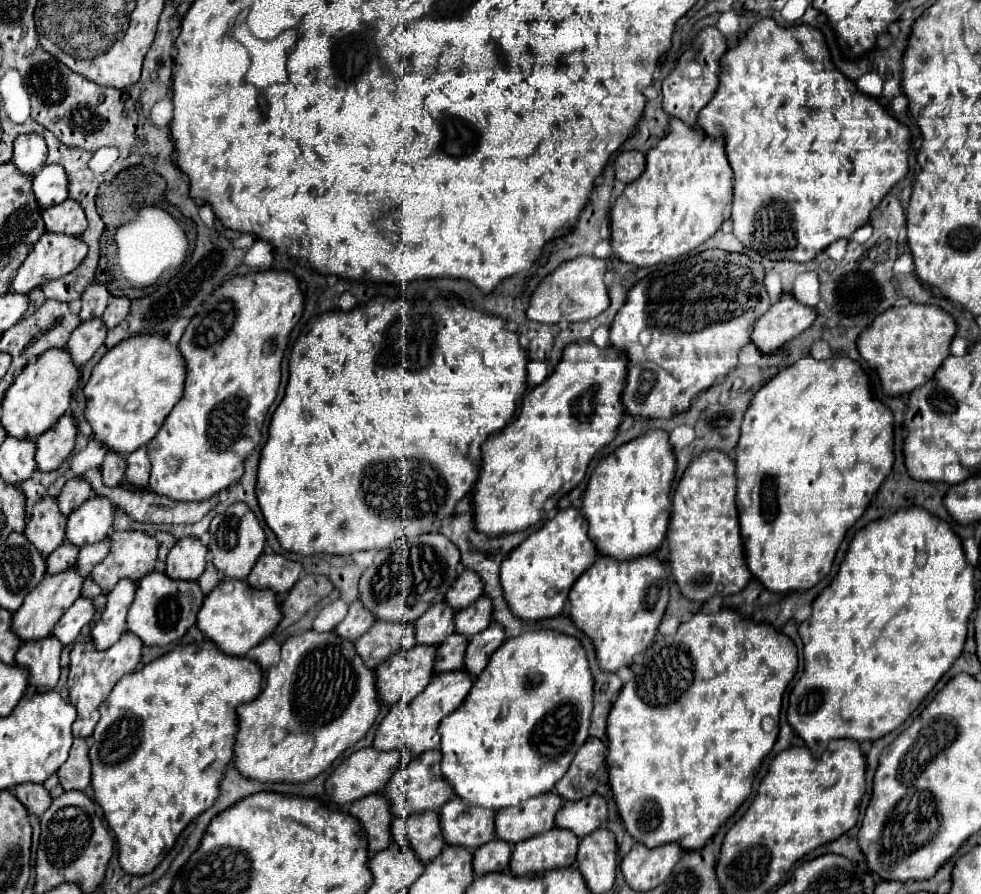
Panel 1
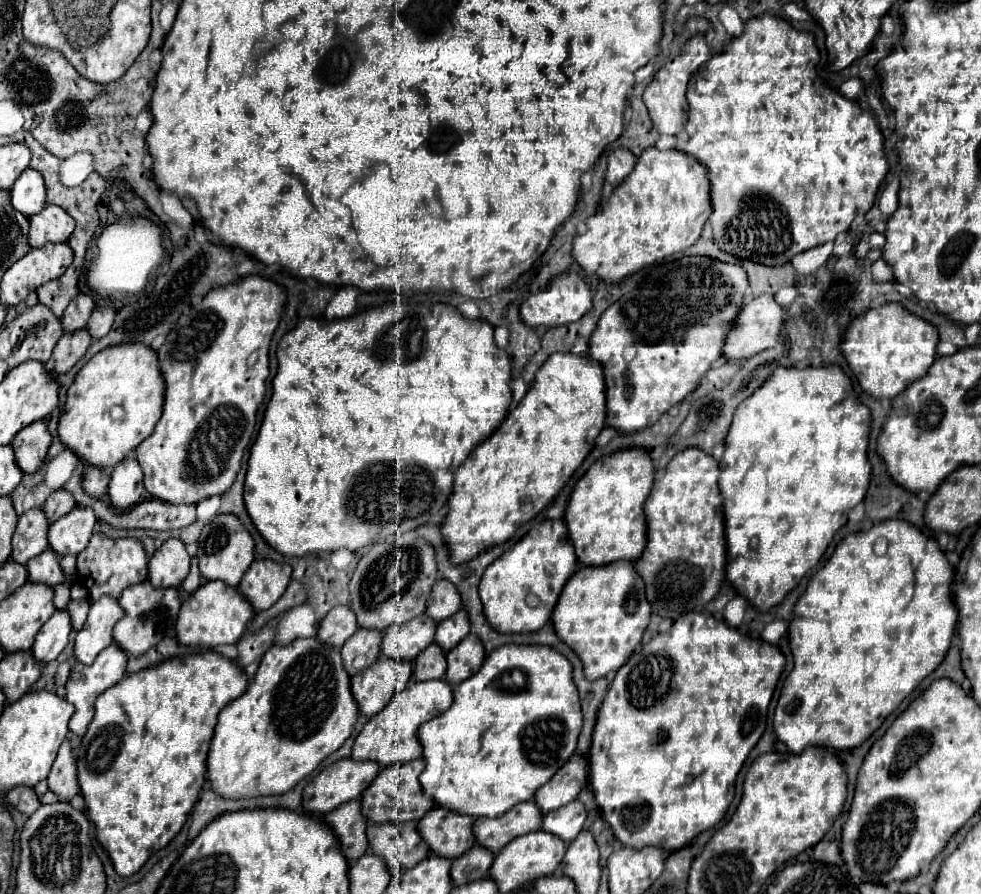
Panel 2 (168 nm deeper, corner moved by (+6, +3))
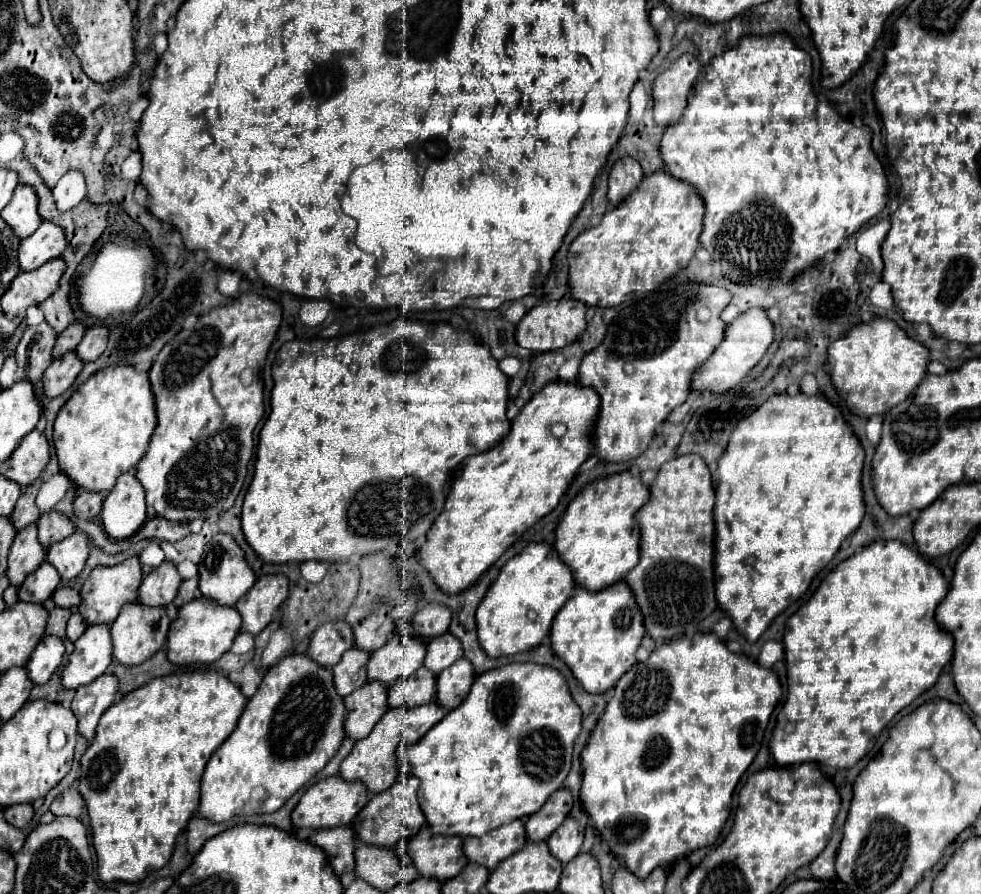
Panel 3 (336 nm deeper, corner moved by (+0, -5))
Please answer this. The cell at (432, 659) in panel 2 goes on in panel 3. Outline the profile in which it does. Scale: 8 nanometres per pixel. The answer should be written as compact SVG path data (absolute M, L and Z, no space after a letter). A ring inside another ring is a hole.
M420 667L416 675L396 681L390 687L390 707L412 707L434 701L436 695L436 675L426 667Z

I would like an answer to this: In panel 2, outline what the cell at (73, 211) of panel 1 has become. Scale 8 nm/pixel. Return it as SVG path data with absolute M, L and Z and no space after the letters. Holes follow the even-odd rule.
M46 205L40 213L30 217L28 243L38 249L46 243L62 243L74 231L74 219L56 205Z

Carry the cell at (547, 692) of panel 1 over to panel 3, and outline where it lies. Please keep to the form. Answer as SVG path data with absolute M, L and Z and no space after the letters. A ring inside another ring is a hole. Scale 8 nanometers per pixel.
M508 663L478 675L464 703L448 711L444 721L436 723L428 735L400 753L400 759L408 763L412 775L420 779L418 801L432 831L480 837L514 819L532 815L564 785L572 767L574 741L580 731L582 711L572 699L566 679L558 669L538 663Z

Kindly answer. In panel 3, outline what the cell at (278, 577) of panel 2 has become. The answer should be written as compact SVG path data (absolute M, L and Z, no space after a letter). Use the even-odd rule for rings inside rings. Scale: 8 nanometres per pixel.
M264 575L260 577L252 591L236 603L236 611L242 615L242 631L258 635L276 615L284 599L288 597L288 577L286 575Z

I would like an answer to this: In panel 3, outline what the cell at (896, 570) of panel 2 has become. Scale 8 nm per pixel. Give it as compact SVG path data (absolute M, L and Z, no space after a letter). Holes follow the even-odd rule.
M874 541L866 545L860 553L848 557L840 565L836 565L818 585L816 593L788 619L786 631L784 631L784 653L786 653L786 665L788 665L788 697L786 703L778 715L778 723L772 735L770 751L778 765L794 765L794 763L820 763L836 769L848 769L856 765L876 743L880 731L896 717L898 711L902 711L906 705L910 705L918 695L928 691L942 669L952 661L954 653L954 637L948 635L946 629L942 629L934 617L934 611L938 603L948 593L948 581L940 573L938 567L924 561L924 557L910 547L902 545L900 541Z

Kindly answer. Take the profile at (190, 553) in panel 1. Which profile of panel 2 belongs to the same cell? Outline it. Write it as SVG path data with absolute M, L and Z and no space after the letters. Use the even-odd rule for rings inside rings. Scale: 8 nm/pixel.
M168 539L148 561L152 587L180 587L190 569L190 555L178 539Z

